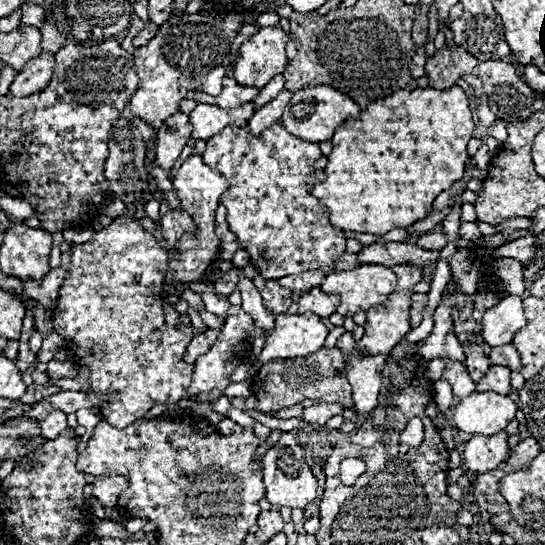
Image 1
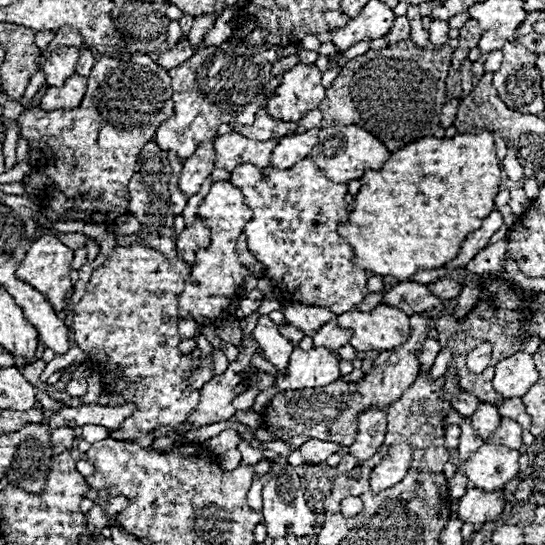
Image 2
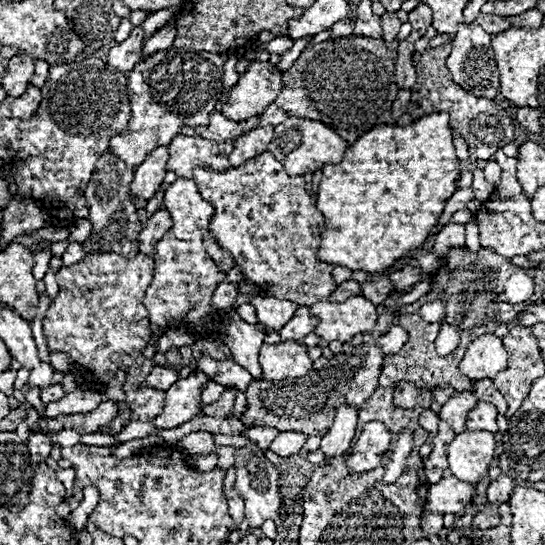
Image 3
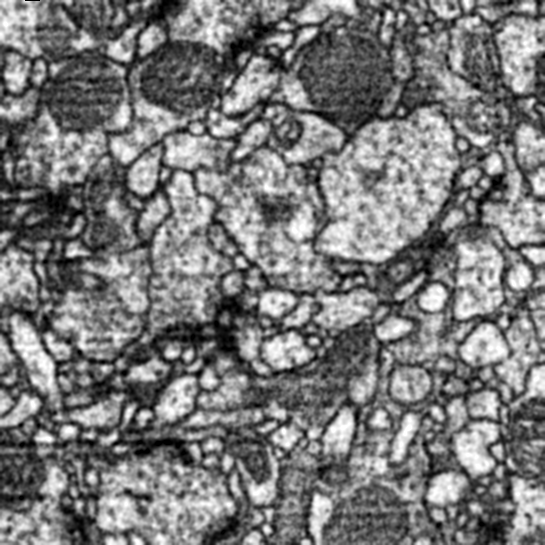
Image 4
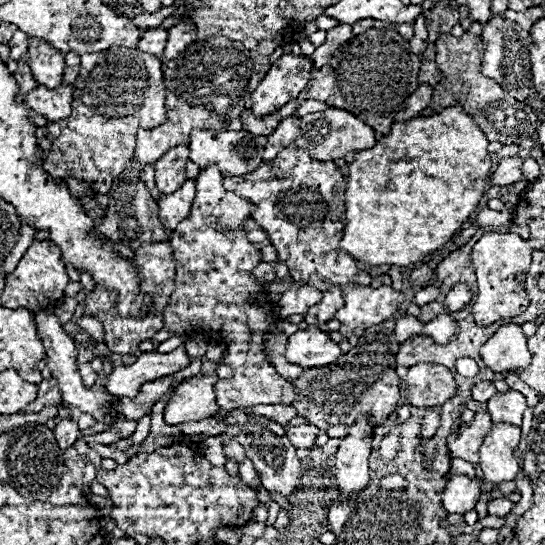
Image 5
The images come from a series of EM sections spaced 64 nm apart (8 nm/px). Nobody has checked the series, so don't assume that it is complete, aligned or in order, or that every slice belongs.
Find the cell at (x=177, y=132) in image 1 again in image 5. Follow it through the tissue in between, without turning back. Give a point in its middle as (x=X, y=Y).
(x=170, y=172)

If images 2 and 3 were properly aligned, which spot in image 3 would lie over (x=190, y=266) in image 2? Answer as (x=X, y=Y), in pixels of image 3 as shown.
(x=154, y=267)

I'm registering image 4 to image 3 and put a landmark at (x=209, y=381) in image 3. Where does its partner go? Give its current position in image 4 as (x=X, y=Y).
(x=211, y=374)

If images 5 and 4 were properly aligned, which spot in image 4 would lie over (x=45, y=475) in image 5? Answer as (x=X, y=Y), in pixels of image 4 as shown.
(x=25, y=484)

